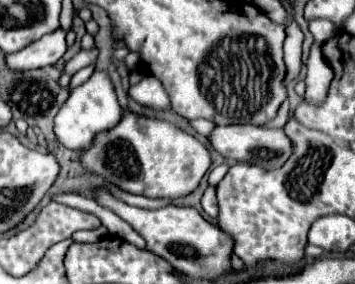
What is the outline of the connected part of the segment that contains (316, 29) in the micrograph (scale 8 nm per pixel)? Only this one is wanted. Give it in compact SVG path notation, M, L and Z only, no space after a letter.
M310 19L308 27L310 27L310 33L314 35L318 45L326 43L336 31L336 25L332 21L328 21L328 19Z

